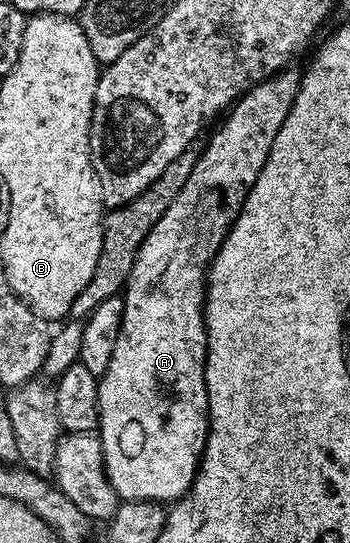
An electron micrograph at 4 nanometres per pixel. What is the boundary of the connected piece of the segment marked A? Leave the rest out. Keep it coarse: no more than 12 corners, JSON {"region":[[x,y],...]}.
{"region":[[300,71],[248,89],[141,243],[99,378],[123,501],[207,442],[207,271]]}

